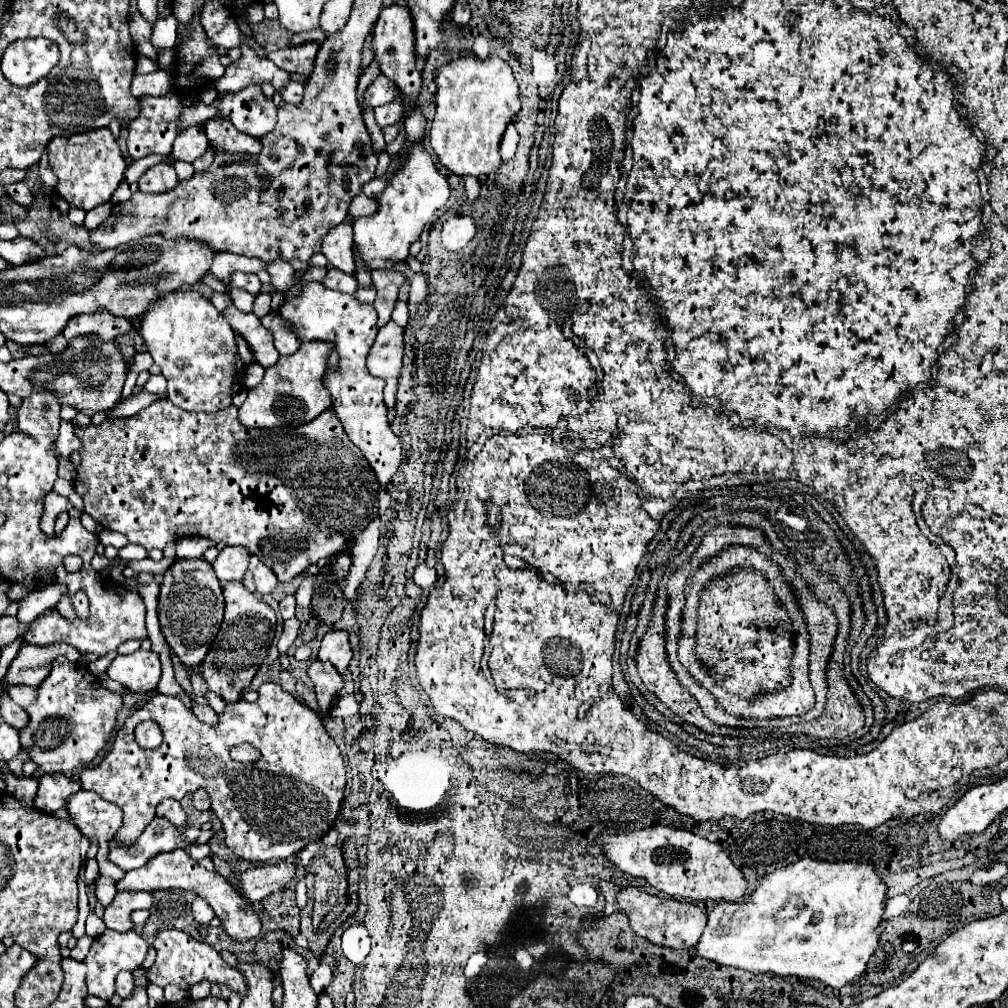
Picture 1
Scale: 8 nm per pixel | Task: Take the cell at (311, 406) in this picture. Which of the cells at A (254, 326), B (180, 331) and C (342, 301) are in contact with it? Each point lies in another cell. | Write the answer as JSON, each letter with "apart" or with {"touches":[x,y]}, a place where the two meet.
{"A":{"touches":[268,367]},"B":{"touches":[244,378]},"C":{"touches":[324,387]}}

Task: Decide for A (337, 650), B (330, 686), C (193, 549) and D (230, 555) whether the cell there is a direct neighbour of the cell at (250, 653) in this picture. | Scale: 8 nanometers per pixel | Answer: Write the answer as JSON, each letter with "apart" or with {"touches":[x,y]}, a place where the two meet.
{"A":"apart","B":"apart","C":"apart","D":{"touches":[231,580]}}

